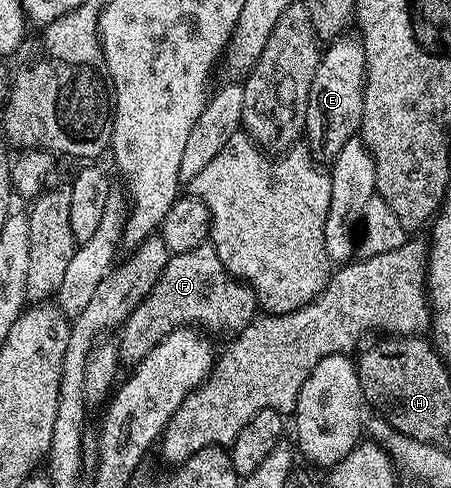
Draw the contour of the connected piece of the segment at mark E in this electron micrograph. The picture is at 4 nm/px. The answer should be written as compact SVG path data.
M339 36L326 43L319 56L313 84L309 84L303 134L305 145L316 160L335 159L337 152L356 135L363 118L363 82L367 78L363 44L358 37L345 37Z

